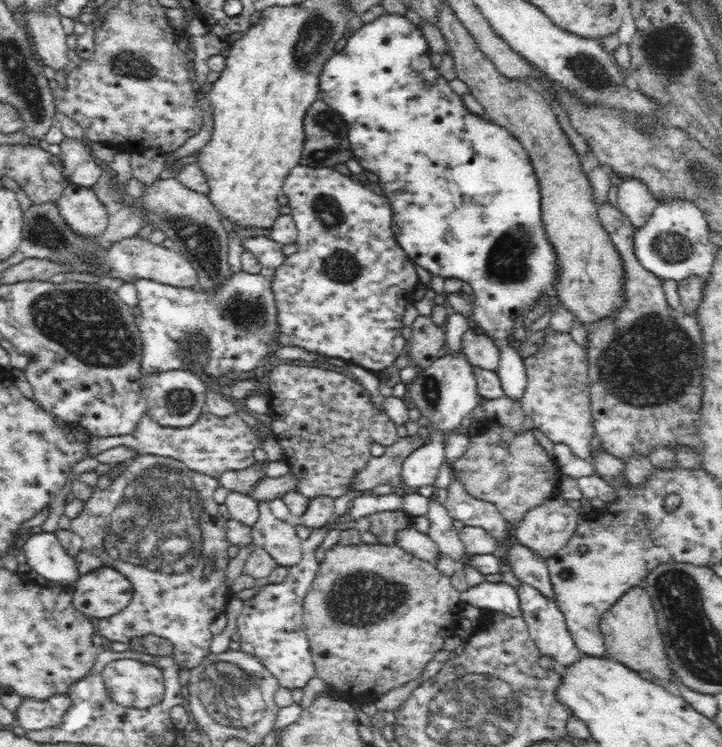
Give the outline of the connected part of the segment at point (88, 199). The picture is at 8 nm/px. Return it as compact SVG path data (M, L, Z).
M71 183L56 201L56 207L74 235L98 238L107 227L110 210L90 187Z

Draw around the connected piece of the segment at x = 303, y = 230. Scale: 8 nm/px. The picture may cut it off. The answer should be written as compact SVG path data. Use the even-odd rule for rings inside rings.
M296 166L286 178L282 187L283 201L290 206L293 222L297 226L297 244L298 249L291 255L284 256L284 262L279 267L274 268L274 274L270 284L272 286L272 295L274 295L275 304L277 306L277 316L279 316L278 324L280 330L287 340L294 347L303 348L306 351L317 353L326 356L336 356L344 358L348 363L360 365L370 371L390 372L391 364L394 361L402 348L404 348L404 339L407 336L402 336L402 316L404 310L410 302L410 294L414 292L416 284L418 284L418 275L412 263L408 260L408 255L405 254L404 249L400 248L397 240L394 238L392 232L392 207L383 194L378 196L376 188L371 184L362 184L354 182L352 178L340 174L333 168L310 168L308 166Z

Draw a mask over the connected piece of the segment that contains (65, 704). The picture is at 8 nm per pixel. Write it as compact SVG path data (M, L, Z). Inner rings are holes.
M66 694L54 695L45 701L24 699L14 715L24 730L44 730L60 725L71 704Z

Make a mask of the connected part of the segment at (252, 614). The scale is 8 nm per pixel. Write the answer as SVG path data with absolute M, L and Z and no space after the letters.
M316 530L304 541L304 556L298 564L287 567L287 577L280 583L263 581L262 589L253 598L244 600L237 628L240 634L241 652L258 658L277 678L278 686L290 690L303 688L315 676L315 666L311 656L306 631L304 630L304 600L311 590L318 571L315 551L323 544L326 530Z

